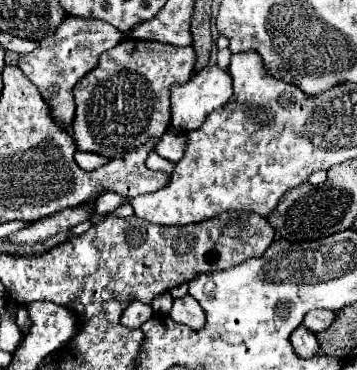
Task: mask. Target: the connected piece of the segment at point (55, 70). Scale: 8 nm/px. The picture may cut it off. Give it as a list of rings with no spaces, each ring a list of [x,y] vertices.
[[[66,18],[64,24],[58,26],[54,36],[46,36],[40,40],[40,46],[34,52],[22,54],[18,58],[18,68],[36,84],[40,96],[52,110],[50,114],[62,128],[68,128],[74,122],[74,84],[86,76],[90,70],[98,66],[98,58],[102,52],[118,46],[124,34],[118,32],[104,20],[84,20],[84,18]]]

